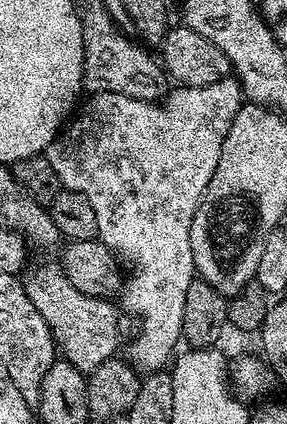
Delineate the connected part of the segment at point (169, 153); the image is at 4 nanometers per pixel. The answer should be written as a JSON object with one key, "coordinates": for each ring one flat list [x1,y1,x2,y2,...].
{"coordinates":[[228,77,218,79,216,83,210,83,204,87,176,86,174,89,168,90,162,101,138,99,137,97,129,97,121,93,109,93,108,91,92,94,90,98,91,100,89,100,87,104,85,104,86,102,82,104,82,107,84,106,83,112,81,112,81,107,78,114,74,116,76,119,73,120,74,118,72,118,70,122,60,130,59,134,55,136,54,141,47,146,45,154,49,165,53,165,53,173,57,173,60,184,68,191,81,193,89,201,89,205,93,205,93,214,97,216,97,229,99,230,97,238,102,241,109,250,116,252,118,258,122,260,126,266,128,263,129,266,135,267,132,269,131,275,129,271,129,274,126,276,121,288,121,296,123,295,124,303,122,303,122,306,124,308,127,306,128,309,140,319,139,335,132,337,131,344,128,345,125,355,131,366,139,373,154,373,164,370,164,368,172,362,173,356,177,351,175,346,180,346,181,343,185,293,189,293,189,285,197,278,195,274,195,262,193,261,193,245,191,244,193,217,197,213,199,202,203,200,205,189,217,169,219,158,221,157,221,145,233,125,233,117,237,117,239,108,242,107,245,102,245,96,243,88,239,85,238,78]]}

